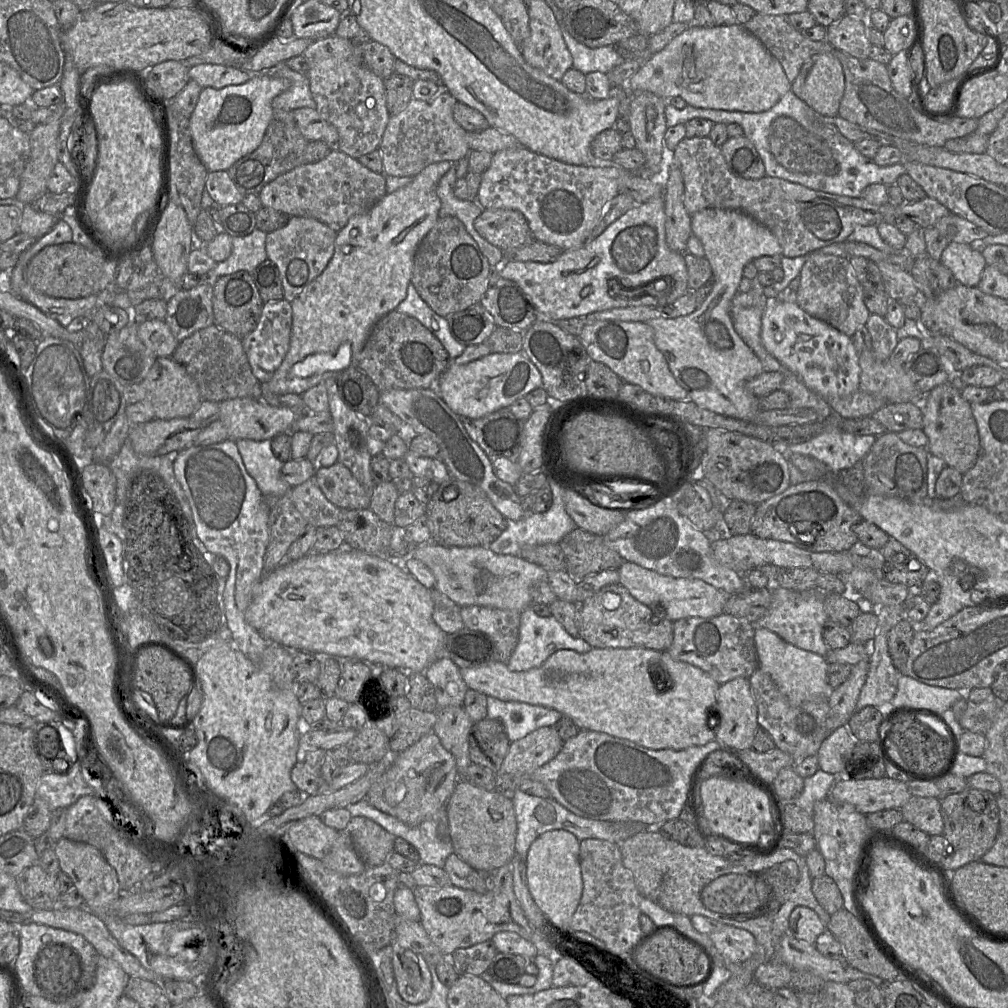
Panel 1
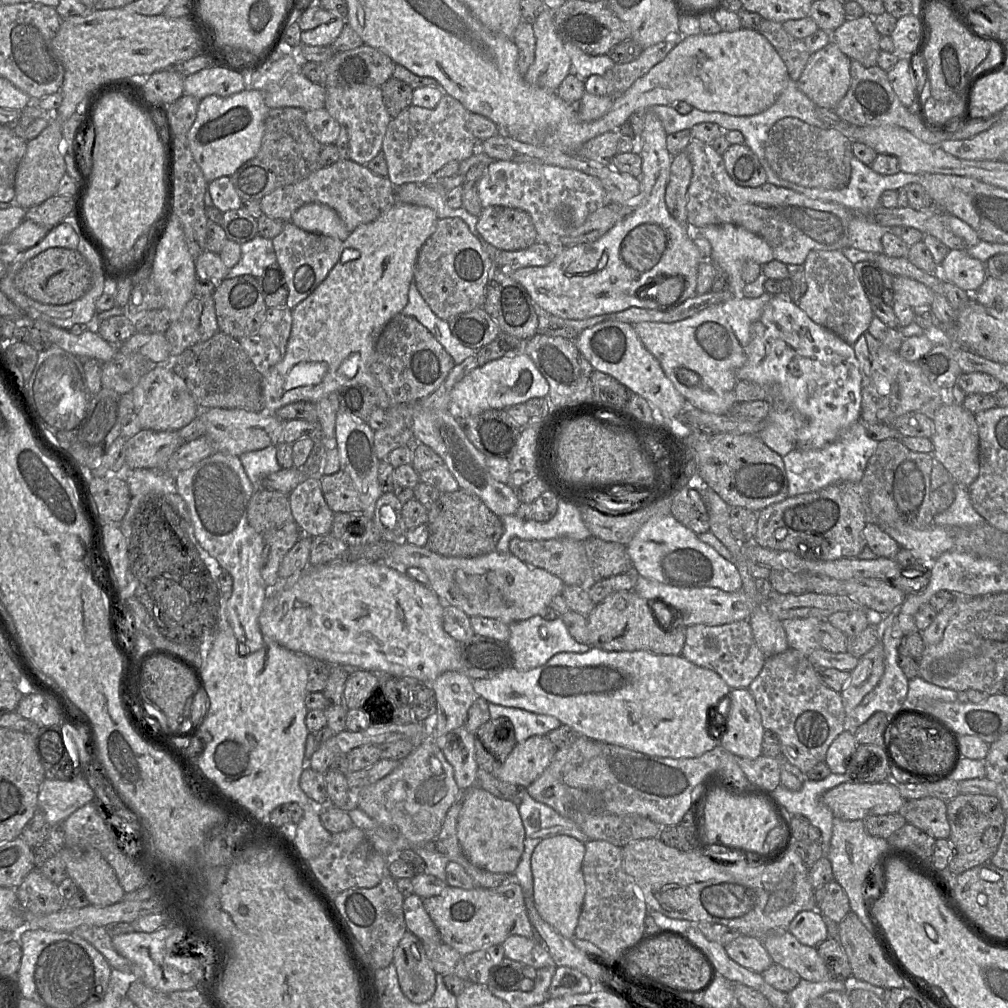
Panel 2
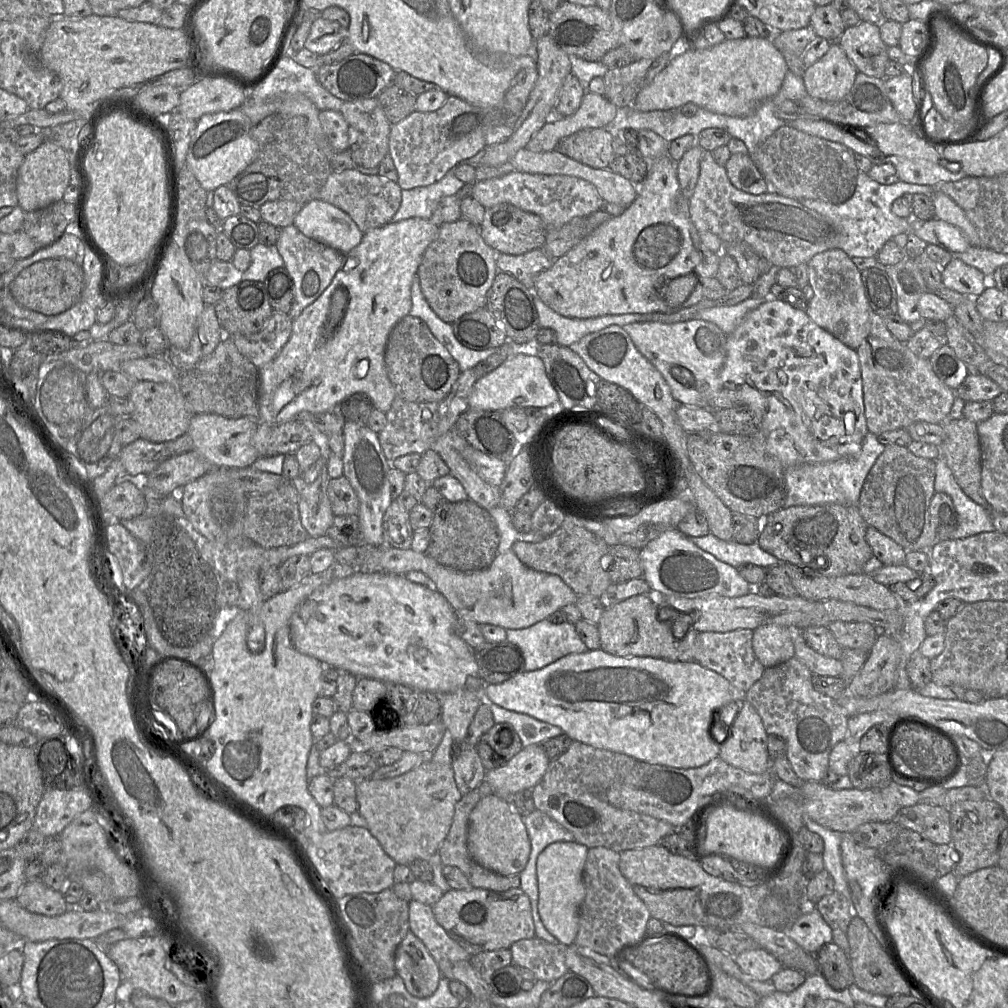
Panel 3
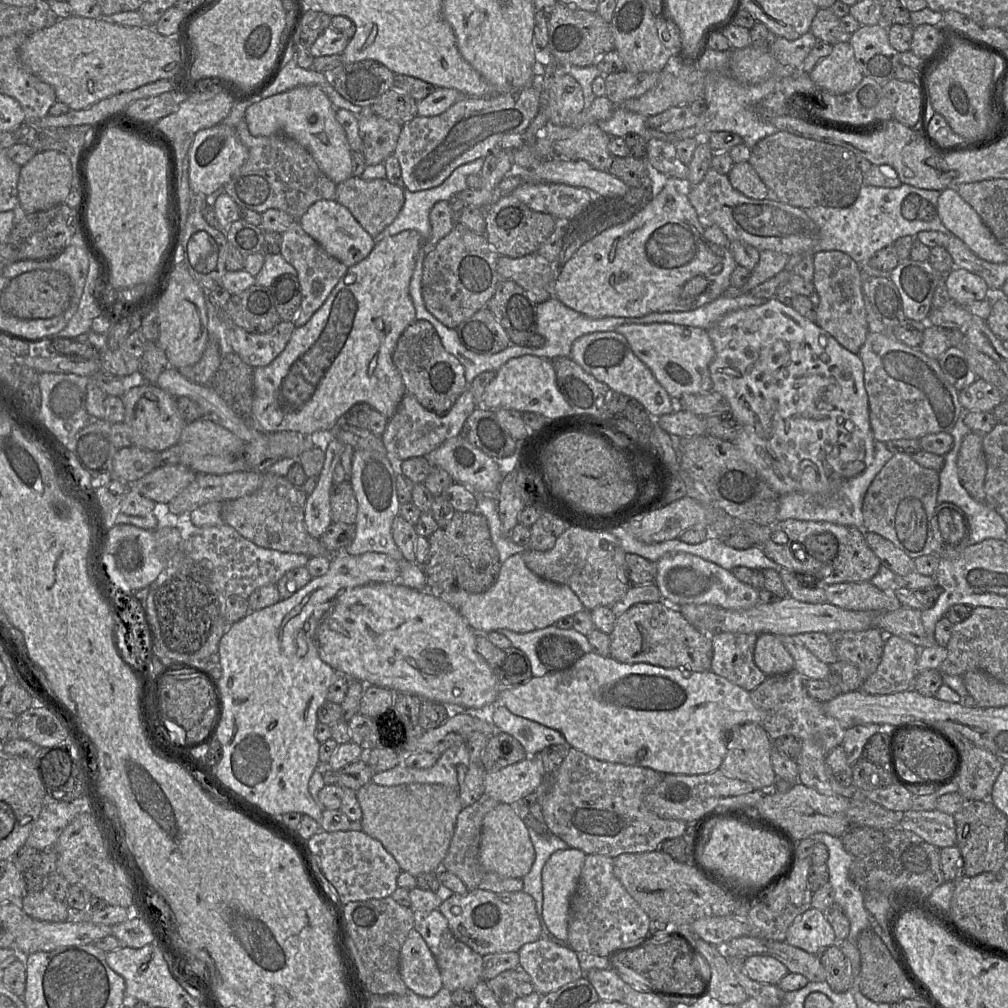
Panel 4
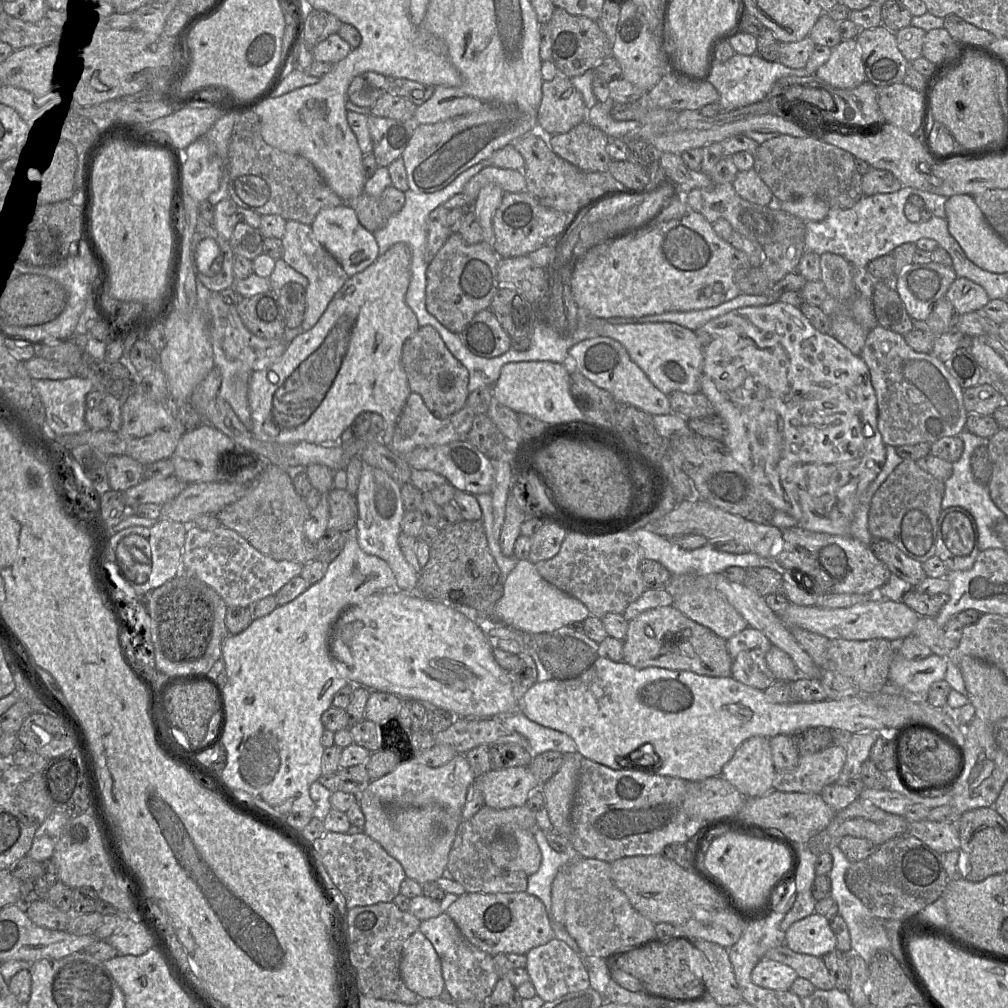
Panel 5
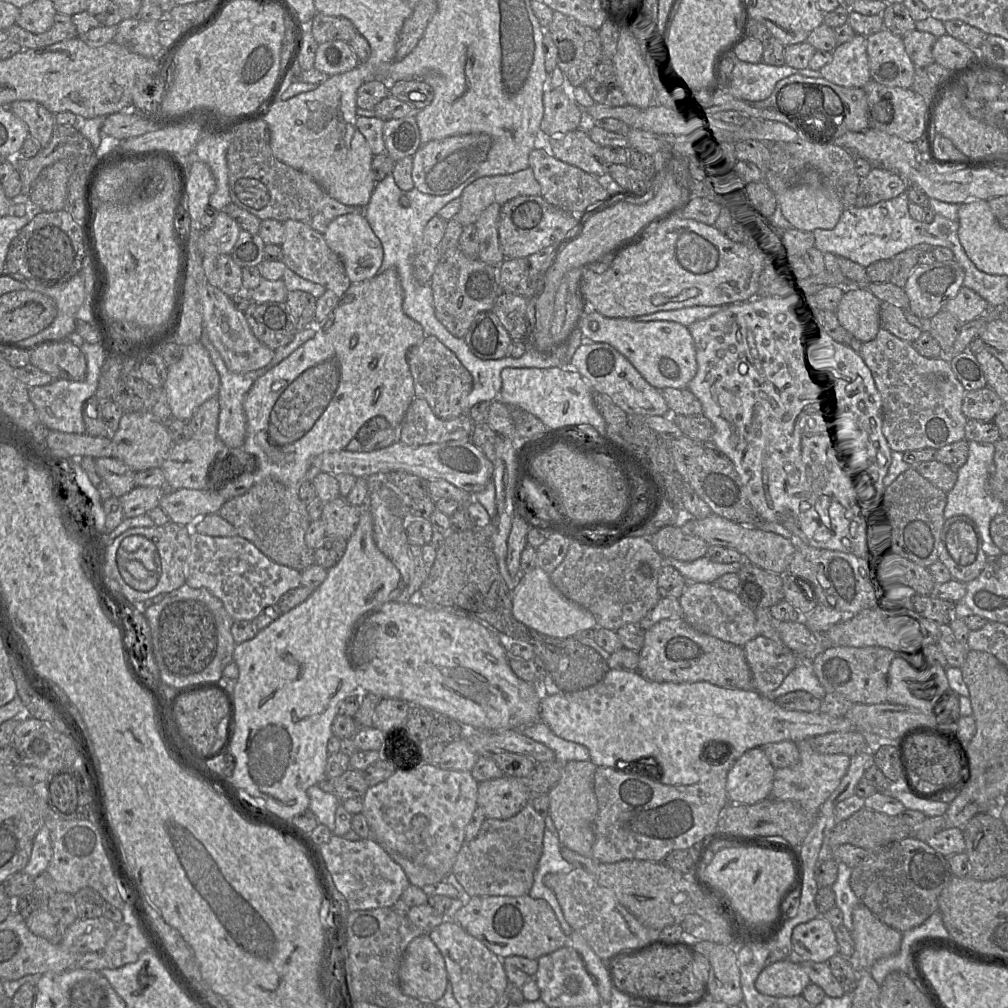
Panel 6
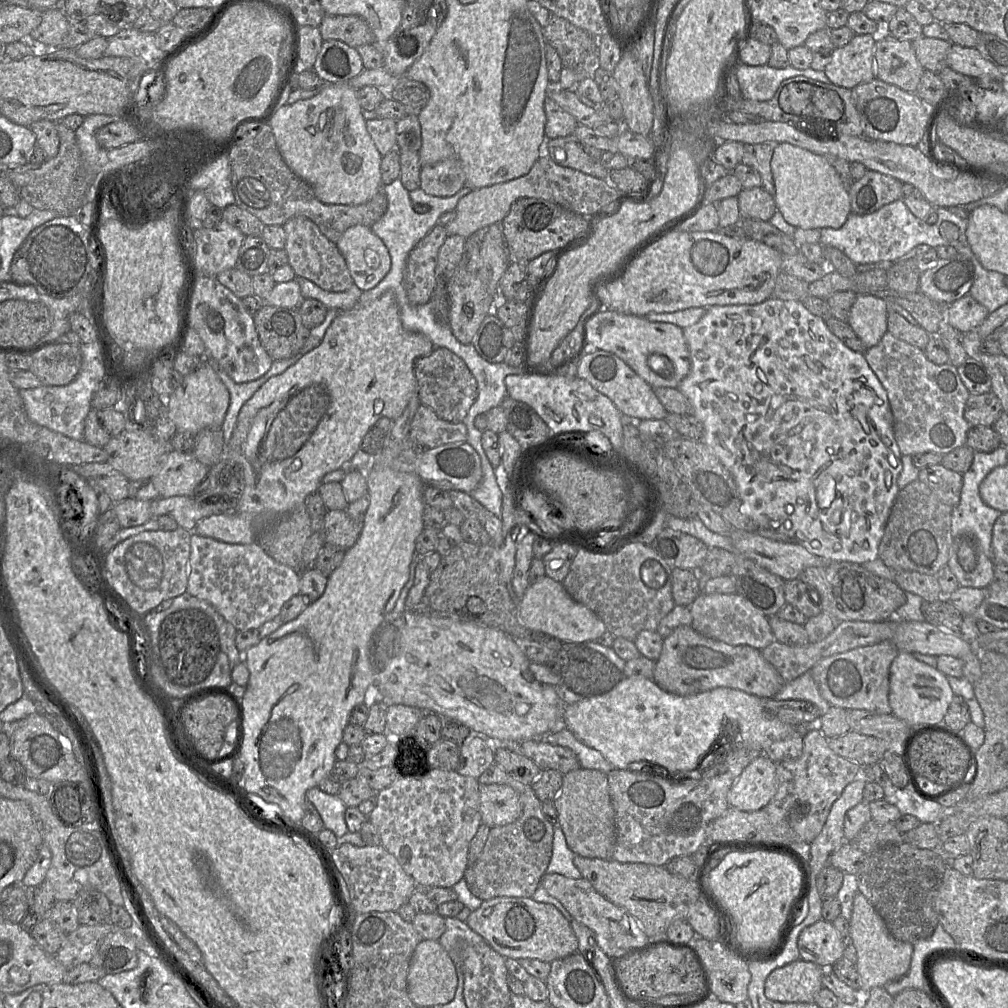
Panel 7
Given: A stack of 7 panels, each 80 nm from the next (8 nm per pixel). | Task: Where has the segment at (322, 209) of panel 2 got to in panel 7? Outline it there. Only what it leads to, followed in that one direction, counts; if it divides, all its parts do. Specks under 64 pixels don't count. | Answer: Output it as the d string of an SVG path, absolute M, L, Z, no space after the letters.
M367 226L348 228L335 245L346 262L353 283L361 291L376 287L391 269L386 246Z

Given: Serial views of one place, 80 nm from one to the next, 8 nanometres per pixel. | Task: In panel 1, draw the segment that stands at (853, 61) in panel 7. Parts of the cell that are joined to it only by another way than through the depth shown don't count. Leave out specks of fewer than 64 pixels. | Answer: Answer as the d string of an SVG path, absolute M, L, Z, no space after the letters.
M831 53L813 55L802 65L791 89L821 115L838 115L845 90L841 62Z

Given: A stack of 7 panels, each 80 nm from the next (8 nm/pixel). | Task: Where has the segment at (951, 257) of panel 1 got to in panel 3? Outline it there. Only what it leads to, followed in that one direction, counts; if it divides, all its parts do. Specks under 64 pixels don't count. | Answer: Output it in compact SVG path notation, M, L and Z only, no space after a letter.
M955 257L941 273L945 287L966 297L980 296L989 285L987 277L980 270Z

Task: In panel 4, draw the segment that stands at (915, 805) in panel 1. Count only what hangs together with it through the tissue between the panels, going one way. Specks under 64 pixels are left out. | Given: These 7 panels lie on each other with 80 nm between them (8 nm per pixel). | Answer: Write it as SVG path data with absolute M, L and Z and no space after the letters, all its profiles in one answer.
M937 809L903 812L900 828L917 834L939 849L956 846L957 843L954 817Z

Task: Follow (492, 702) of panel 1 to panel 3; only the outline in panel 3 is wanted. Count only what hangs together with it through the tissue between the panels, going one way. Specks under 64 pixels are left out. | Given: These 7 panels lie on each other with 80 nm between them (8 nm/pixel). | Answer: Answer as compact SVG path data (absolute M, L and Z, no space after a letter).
M490 703L494 723L508 723L518 734L523 747L532 744L543 744L547 740L563 733L558 726L540 721L527 714L507 710Z

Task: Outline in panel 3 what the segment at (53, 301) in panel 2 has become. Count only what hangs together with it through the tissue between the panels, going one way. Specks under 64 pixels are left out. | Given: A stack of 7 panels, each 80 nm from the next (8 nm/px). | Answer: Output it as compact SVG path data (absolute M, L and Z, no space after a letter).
M67 258L43 259L23 269L10 284L13 298L22 306L45 314L62 313L77 303L84 287L81 265Z

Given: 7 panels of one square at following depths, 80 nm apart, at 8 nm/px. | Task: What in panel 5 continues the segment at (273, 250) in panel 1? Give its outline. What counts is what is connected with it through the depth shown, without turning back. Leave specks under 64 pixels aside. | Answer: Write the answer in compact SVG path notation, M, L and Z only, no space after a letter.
M287 221L285 233L282 237L282 259L294 270L302 274L308 280L306 291L306 310L299 327L285 330L283 338L290 343L297 335L311 329L326 310L329 302L337 291L341 289L348 275L338 261L317 241L311 226L298 221Z

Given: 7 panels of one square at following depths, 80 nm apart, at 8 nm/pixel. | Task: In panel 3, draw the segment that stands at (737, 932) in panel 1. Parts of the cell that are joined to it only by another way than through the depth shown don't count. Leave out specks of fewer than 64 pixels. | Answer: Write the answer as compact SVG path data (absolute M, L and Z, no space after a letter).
M761 947L744 951L734 960L743 972L759 981L770 981L783 968L776 957Z

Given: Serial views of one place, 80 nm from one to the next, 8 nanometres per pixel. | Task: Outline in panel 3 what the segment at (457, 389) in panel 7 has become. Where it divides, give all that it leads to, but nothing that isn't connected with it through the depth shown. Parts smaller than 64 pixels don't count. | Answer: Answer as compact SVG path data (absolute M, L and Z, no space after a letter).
M410 315L404 316L391 329L385 347L384 362L396 396L416 403L443 400L460 374L458 363L435 338L427 324Z

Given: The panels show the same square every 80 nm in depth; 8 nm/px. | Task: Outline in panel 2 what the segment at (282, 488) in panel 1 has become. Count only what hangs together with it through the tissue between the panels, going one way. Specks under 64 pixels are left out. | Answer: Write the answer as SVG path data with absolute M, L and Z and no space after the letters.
M272 444L261 450L245 452L239 457L254 490L262 488L261 481L265 476L282 468L277 461L276 446Z

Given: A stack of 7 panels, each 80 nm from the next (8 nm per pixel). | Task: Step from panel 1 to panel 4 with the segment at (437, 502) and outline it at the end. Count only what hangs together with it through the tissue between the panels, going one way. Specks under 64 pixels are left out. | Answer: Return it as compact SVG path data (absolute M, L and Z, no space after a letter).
M455 511L448 521L438 521L438 528L429 537L429 551L422 565L427 590L434 594L456 589L481 593L491 587L501 567L492 542L486 518L476 511Z

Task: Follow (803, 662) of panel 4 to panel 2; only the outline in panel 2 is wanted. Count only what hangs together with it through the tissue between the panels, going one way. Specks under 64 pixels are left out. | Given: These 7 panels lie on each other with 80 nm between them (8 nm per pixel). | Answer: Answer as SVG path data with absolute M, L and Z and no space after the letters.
M815 617L783 620L789 648L806 654L818 669L835 668L851 672L857 666L859 659L848 652L833 653L822 649L819 643L821 622L821 619Z

